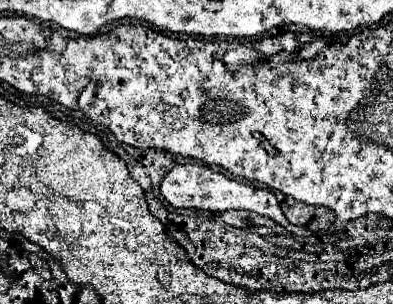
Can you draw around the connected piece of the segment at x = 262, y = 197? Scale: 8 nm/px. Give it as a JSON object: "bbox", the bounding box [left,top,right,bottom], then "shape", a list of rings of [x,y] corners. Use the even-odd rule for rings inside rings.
{"bbox":[160,163,290,229],"shape":[[[192,163],[176,165],[164,177],[164,181],[160,185],[160,195],[176,209],[202,209],[202,211],[212,211],[212,213],[230,211],[230,209],[246,209],[246,211],[254,211],[258,215],[274,219],[284,229],[290,227],[288,219],[280,213],[278,199],[268,189],[258,189],[258,187],[240,183],[236,179],[230,179],[222,173],[208,169],[206,165],[192,165]]]}

